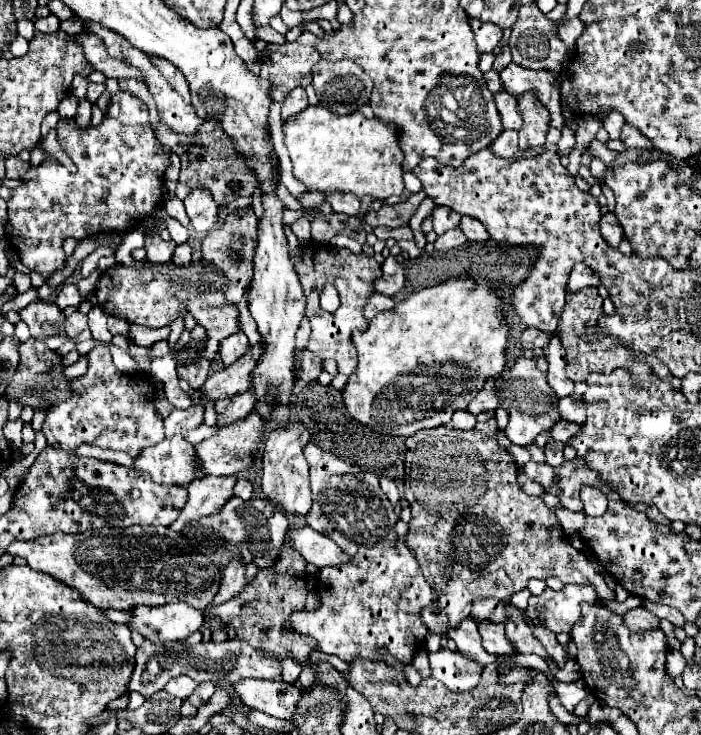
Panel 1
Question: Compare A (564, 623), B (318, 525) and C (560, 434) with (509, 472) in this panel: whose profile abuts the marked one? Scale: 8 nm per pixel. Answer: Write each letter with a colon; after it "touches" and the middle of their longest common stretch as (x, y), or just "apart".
A: touches (586, 584)
B: touches (426, 581)
C: apart

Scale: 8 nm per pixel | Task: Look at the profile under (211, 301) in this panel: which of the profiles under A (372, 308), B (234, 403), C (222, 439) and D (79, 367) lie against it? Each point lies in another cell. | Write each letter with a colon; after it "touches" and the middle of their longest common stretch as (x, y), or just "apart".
A: apart
B: apart
C: apart
D: apart

